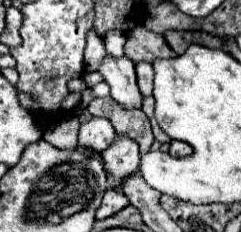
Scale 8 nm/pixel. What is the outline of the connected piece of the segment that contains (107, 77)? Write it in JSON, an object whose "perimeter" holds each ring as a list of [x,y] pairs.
{"perimeter":[[[105,55],[99,69],[103,81],[111,87],[111,97],[123,107],[141,107],[143,95],[135,87],[135,65],[131,59]]]}

